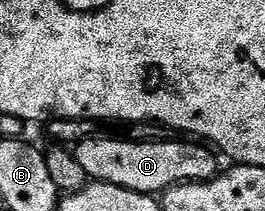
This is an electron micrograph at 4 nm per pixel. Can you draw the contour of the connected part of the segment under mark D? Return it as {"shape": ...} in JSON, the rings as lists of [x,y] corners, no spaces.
{"shape":[[[104,135],[81,142],[79,146],[74,146],[73,152],[91,181],[113,183],[117,187],[152,195],[162,194],[164,189],[182,185],[185,181],[210,181],[220,172],[221,166],[215,162],[216,154],[206,144],[192,143],[187,139],[167,140],[117,141],[110,135]]]}

